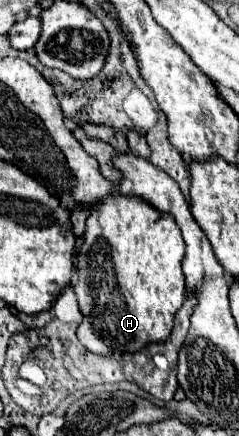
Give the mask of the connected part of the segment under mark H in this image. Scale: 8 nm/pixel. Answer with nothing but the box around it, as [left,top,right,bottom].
[74,192,186,354]

